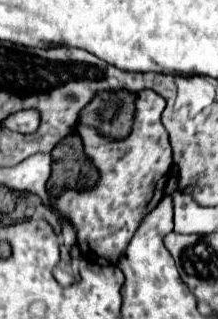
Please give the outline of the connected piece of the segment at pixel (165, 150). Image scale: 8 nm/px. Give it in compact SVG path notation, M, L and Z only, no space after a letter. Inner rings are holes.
M142 90L136 100L136 118L128 138L114 142L100 136L94 128L78 126L84 152L98 168L100 180L92 190L66 190L60 198L50 198L50 204L54 204L64 218L74 222L78 228L78 248L80 252L86 248L94 262L118 264L144 216L164 198L164 186L172 170L172 148L160 120L162 110L164 98L154 94L154 90Z

